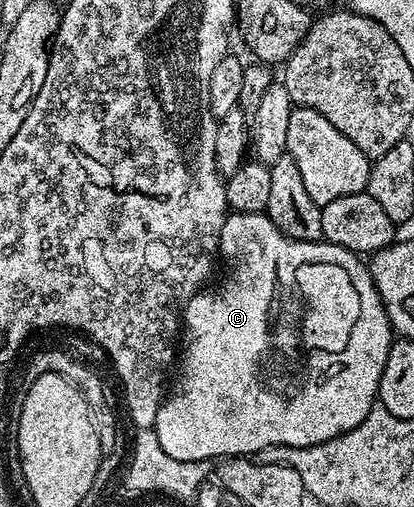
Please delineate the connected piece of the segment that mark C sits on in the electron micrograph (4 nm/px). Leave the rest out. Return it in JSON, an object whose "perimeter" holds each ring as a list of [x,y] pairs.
{"perimeter":[[[228,213],[221,228],[218,257],[221,259],[221,266],[227,269],[223,283],[220,286],[212,285],[210,288],[198,290],[183,307],[181,326],[185,331],[185,338],[187,334],[187,347],[184,350],[182,347],[181,350],[181,361],[178,363],[179,379],[175,382],[175,391],[172,394],[170,391],[159,405],[153,427],[161,448],[174,460],[179,461],[222,460],[236,456],[254,456],[259,449],[269,445],[308,448],[309,445],[321,444],[357,428],[369,414],[371,406],[377,402],[381,372],[385,368],[385,360],[389,356],[393,341],[391,321],[385,312],[375,281],[371,278],[368,263],[351,250],[326,240],[293,242],[279,231],[277,224],[273,224],[273,220],[269,220],[266,213]]]}

